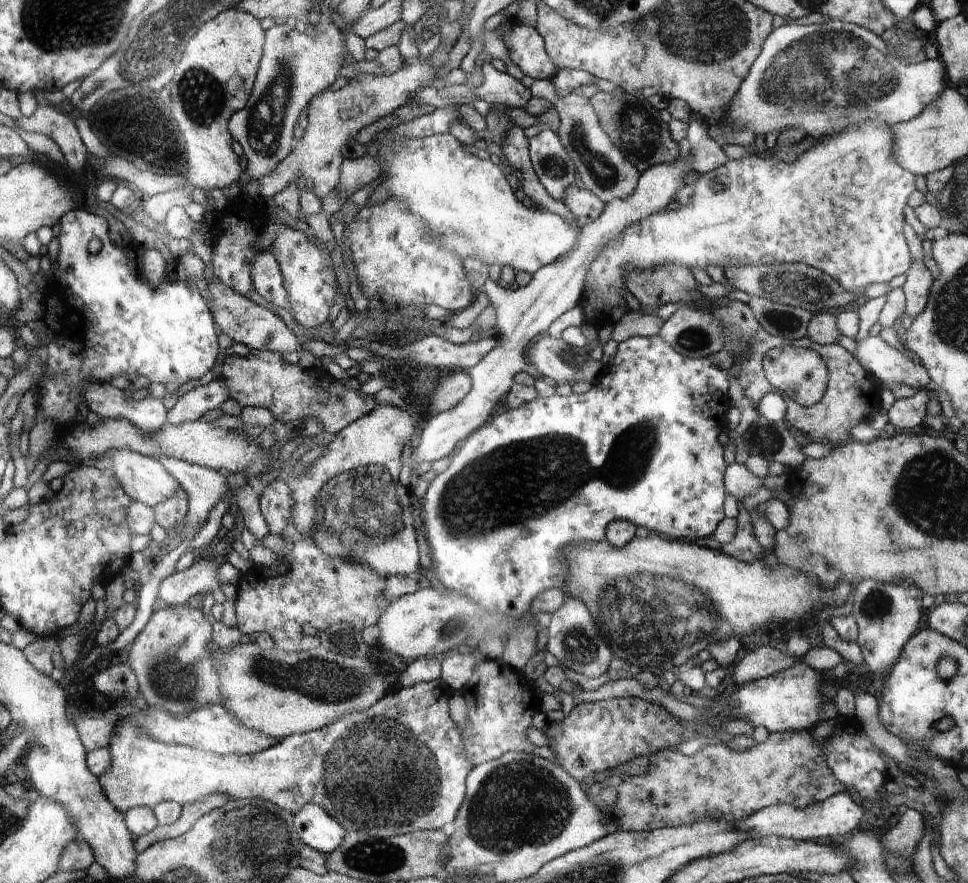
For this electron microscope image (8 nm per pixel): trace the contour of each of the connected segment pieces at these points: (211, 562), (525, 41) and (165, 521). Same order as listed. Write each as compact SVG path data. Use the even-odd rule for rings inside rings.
M200 558L183 572L168 576L160 582L157 606L182 606L196 594L206 595L220 589L218 568L225 558Z
M516 23L510 25L510 28L510 36L503 39L510 53L510 60L524 76L553 79L558 71L545 50L544 38L535 26Z
M178 488L172 498L164 500L161 504L154 504L152 510L156 523L173 537L176 524L185 521L188 515L189 497L182 488Z

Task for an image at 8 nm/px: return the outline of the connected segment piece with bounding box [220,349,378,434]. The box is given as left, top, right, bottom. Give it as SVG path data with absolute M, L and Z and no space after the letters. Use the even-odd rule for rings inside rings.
M250 349L247 356L231 355L225 356L221 364L220 378L224 380L226 388L228 388L229 398L234 399L240 407L260 407L270 410L270 414L275 420L282 424L294 422L306 422L308 418L318 418L322 422L322 432L330 434L338 434L351 423L362 416L369 414L378 405L375 398L366 396L360 390L346 389L342 382L330 382L326 386L322 386L322 380L318 375L310 374L307 370L302 370L298 364L290 364L286 362L280 352L277 351L258 351Z

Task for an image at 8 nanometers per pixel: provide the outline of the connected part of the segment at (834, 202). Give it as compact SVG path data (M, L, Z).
M866 122L856 124L854 128L848 128L846 132L842 132L840 136L832 136L826 138L820 146L812 148L810 152L806 152L804 156L800 154L797 158L790 162L777 161L776 158L760 158L760 156L750 155L738 160L728 160L726 164L709 172L701 173L696 184L693 185L691 200L688 204L682 204L677 210L666 210L658 212L658 214L650 214L644 220L640 220L638 224L632 224L622 232L622 236L618 240L612 240L600 254L600 258L596 258L588 272L586 272L585 292L582 292L582 307L586 310L586 306L592 306L592 314L594 314L594 292L598 292L598 296L602 296L602 300L596 300L596 318L606 318L606 312L609 310L602 309L602 305L609 308L618 308L624 304L623 293L626 290L626 274L632 270L650 270L650 268L660 268L664 264L674 264L674 266L684 266L691 268L693 266L706 269L708 265L715 265L724 268L726 262L730 260L740 260L746 264L774 264L790 263L790 264L806 264L824 272L830 276L837 284L840 284L844 291L854 294L859 301L865 300L865 292L868 285L883 282L889 282L894 277L904 275L910 269L912 258L904 237L905 218L903 215L904 207L907 205L909 196L915 192L916 176L907 172L904 168L898 166L896 156L894 156L894 132L892 132L890 124L876 124L876 122Z

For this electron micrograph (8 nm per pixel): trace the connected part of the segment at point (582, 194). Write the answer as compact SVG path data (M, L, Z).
M575 185L566 191L563 204L581 227L594 222L606 208L606 203L601 202L590 190L580 190Z

